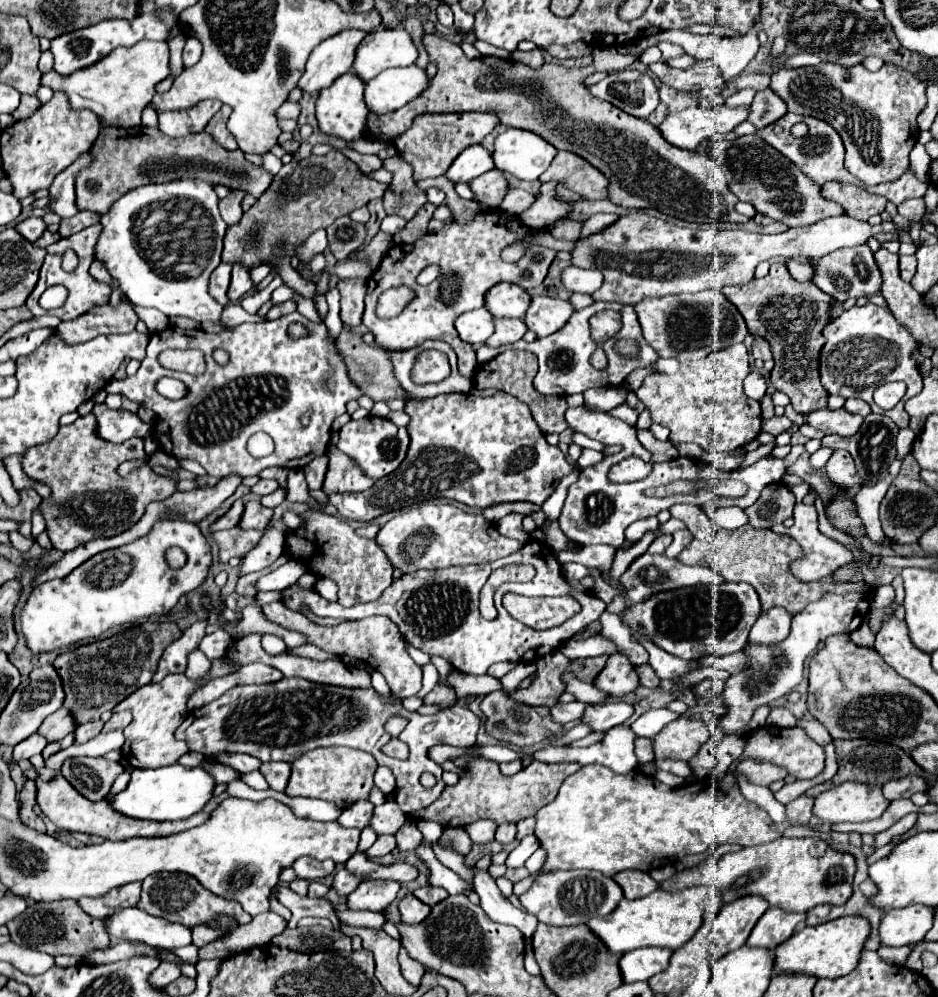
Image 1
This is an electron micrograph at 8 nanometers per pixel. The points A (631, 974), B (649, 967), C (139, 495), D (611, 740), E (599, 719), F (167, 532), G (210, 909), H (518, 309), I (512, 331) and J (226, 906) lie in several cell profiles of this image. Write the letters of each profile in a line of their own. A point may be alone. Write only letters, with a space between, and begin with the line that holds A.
A B
C
D
E
F
G J
H
I

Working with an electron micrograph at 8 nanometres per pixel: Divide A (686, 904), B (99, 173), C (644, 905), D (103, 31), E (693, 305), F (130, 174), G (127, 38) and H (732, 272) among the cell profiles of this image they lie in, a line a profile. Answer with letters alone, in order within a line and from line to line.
A C
B F
D G
E
H

